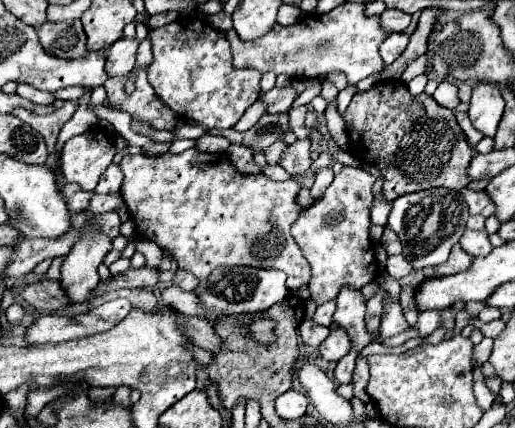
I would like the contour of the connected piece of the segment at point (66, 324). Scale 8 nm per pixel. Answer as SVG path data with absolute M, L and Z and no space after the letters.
M118 298L106 302L90 312L68 316L68 314L44 314L40 316L26 332L26 340L30 344L46 344L46 342L66 342L88 338L106 330L112 330L118 322L122 322L134 306L126 298Z

